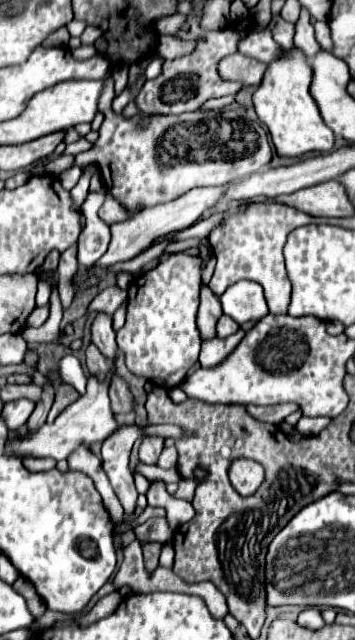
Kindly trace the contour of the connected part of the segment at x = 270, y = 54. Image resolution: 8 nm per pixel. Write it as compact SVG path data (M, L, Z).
M253 28L251 34L245 36L245 40L239 42L237 46L237 52L239 54L245 54L245 56L251 56L251 58L257 58L261 62L271 62L273 58L277 58L281 54L281 46L271 38L271 30L259 30Z

